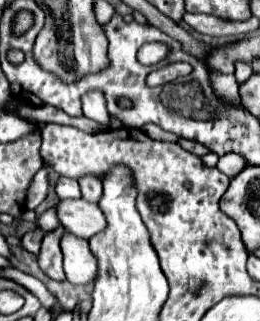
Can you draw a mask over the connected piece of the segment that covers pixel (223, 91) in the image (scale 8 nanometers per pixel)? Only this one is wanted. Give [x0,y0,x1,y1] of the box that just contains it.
[209,69,239,103]

